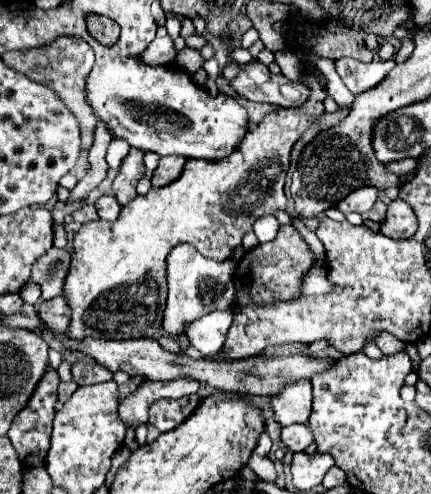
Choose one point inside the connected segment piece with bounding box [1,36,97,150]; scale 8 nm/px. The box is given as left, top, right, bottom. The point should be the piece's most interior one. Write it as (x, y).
(62, 66)

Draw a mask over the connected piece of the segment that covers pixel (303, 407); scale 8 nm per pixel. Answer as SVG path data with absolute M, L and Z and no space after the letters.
M297 380L287 384L281 392L271 394L271 408L277 424L307 424L311 414L311 382Z

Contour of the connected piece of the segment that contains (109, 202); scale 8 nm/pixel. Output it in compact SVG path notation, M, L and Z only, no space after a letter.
M101 196L95 200L95 208L101 220L117 220L121 206L117 204L117 200L113 196Z

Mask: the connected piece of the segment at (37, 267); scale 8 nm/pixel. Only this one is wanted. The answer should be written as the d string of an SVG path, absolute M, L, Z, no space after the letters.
M55 246L45 256L35 260L29 282L35 282L41 286L43 300L63 294L65 276L69 274L69 262L71 262L71 254L67 250L55 248Z

